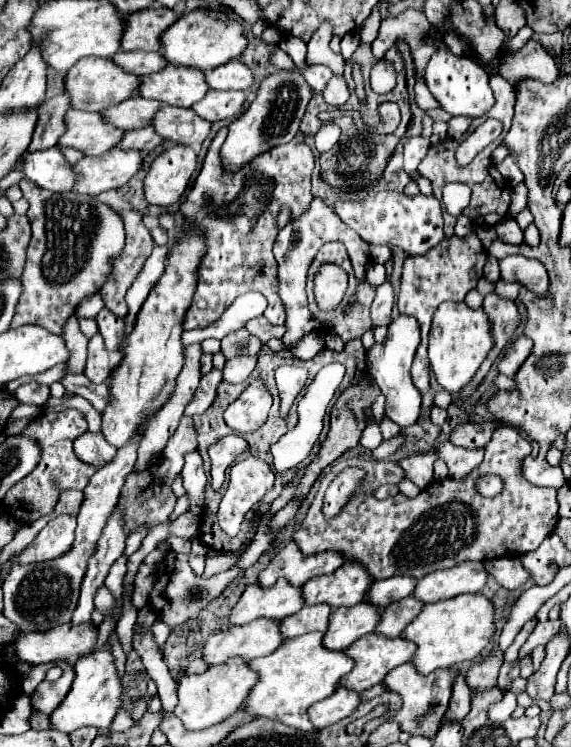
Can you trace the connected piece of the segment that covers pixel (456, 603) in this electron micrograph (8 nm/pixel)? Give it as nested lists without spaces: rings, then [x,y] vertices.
[[[465,593],[453,597],[451,601],[423,605],[421,613],[403,629],[403,637],[417,645],[411,659],[417,673],[429,675],[437,669],[449,669],[463,661],[475,659],[493,637],[495,631],[493,615],[495,615],[493,603],[481,593],[473,593],[473,595]]]

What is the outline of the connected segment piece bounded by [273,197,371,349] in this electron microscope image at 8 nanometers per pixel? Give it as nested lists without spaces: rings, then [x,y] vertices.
[[[319,197],[313,199],[311,207],[307,213],[303,213],[299,219],[287,223],[277,239],[275,239],[275,245],[273,245],[273,255],[275,255],[275,261],[277,261],[277,283],[279,283],[279,299],[283,301],[285,305],[285,311],[287,311],[287,321],[285,321],[285,335],[281,337],[281,343],[283,343],[283,349],[289,349],[293,347],[297,341],[301,341],[307,333],[311,331],[317,331],[321,329],[321,321],[315,319],[311,313],[309,313],[309,307],[307,307],[307,293],[305,293],[305,283],[307,283],[307,271],[309,271],[309,265],[313,263],[317,251],[325,245],[325,243],[331,243],[331,241],[339,241],[347,247],[349,251],[349,259],[353,263],[353,269],[355,269],[355,277],[359,283],[365,281],[365,267],[371,259],[369,255],[369,245],[351,229],[347,227],[335,213],[331,207],[327,207]]]

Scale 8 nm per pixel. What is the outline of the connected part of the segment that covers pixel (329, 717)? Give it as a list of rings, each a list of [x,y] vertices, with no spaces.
[[[337,689],[331,697],[311,705],[307,709],[307,715],[309,715],[309,721],[317,729],[323,729],[323,727],[329,727],[329,725],[349,717],[357,709],[359,703],[361,703],[359,693],[349,691],[349,689]]]

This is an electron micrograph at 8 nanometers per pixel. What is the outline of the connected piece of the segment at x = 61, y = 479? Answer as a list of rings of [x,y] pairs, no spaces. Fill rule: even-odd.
[[[65,409],[59,413],[45,411],[25,427],[21,435],[39,443],[41,459],[39,465],[27,477],[23,477],[15,487],[11,487],[3,497],[1,503],[7,509],[7,513],[11,513],[11,517],[15,517],[19,523],[33,523],[55,509],[59,501],[59,493],[63,489],[85,489],[87,481],[95,473],[95,467],[83,463],[73,453],[73,441],[81,437],[85,431],[87,431],[85,415],[77,409]]]

